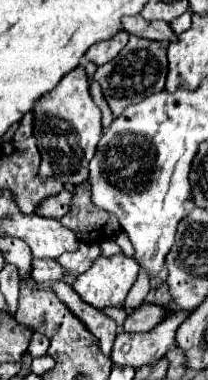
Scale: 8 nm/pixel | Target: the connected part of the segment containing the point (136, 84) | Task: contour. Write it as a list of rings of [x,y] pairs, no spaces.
[[[130,35],[128,45],[110,63],[100,65],[96,69],[94,79],[102,85],[104,99],[108,101],[114,117],[118,117],[128,105],[142,101],[152,93],[160,93],[164,89],[166,71],[168,71],[166,47],[168,45],[162,41],[150,41],[150,39],[140,39],[136,35]]]

